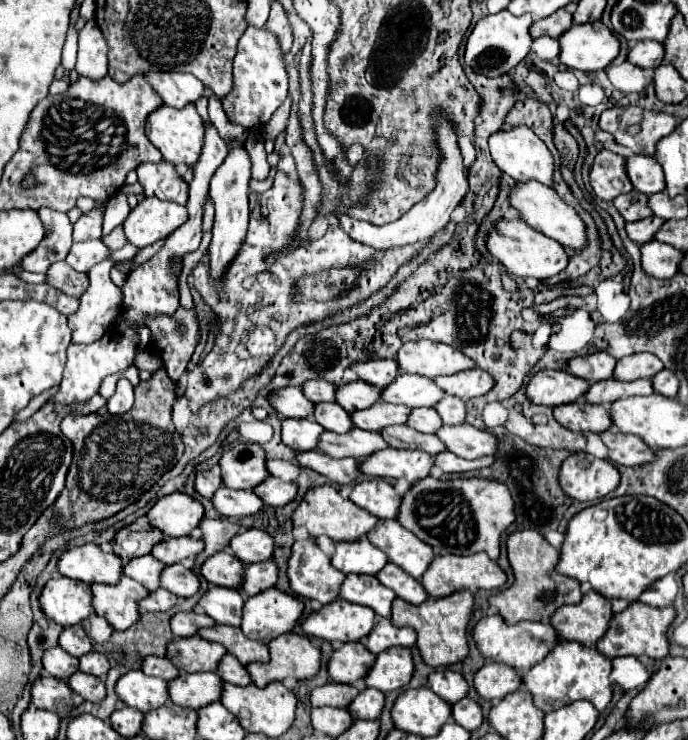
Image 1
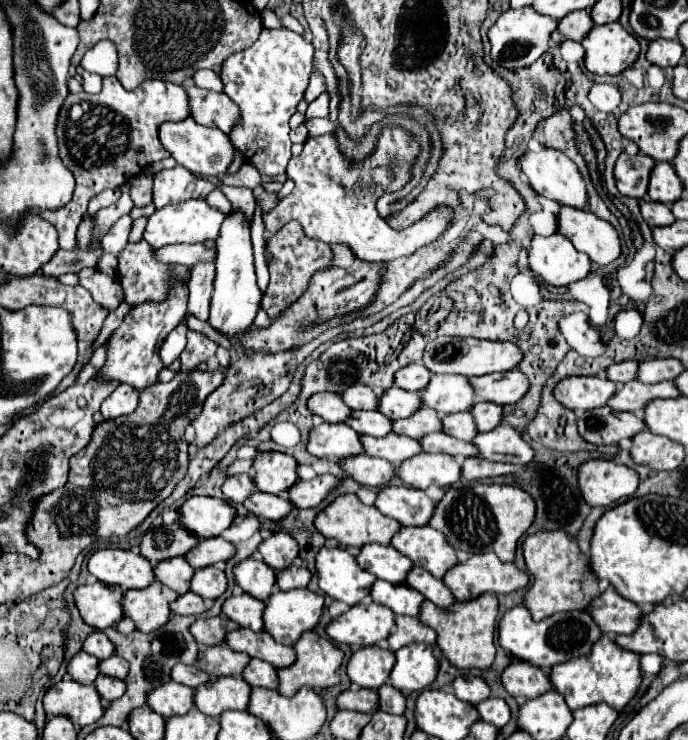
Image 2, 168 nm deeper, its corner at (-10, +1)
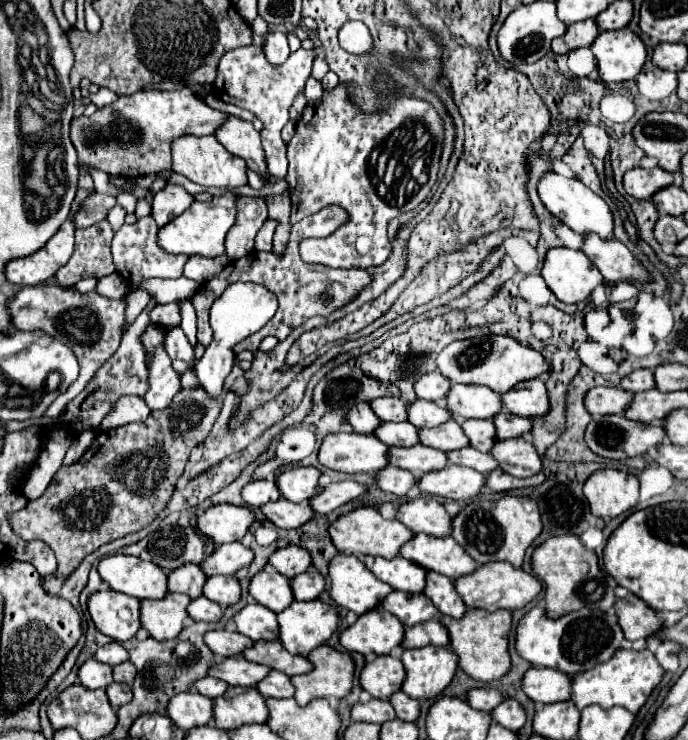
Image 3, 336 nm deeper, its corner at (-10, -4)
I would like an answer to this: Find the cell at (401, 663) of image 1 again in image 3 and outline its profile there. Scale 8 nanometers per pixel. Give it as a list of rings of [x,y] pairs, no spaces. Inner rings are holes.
[[[424,646],[404,650],[402,664],[406,668],[402,692],[410,698],[426,700],[438,696],[454,678],[456,654],[450,648]]]

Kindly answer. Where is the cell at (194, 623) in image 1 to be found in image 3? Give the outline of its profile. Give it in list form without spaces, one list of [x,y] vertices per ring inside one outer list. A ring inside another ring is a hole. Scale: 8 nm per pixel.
[[[210,630],[204,636],[204,642],[214,652],[216,660],[224,660],[224,656],[242,654],[244,648],[250,648],[254,642],[240,632],[226,632],[226,630]]]

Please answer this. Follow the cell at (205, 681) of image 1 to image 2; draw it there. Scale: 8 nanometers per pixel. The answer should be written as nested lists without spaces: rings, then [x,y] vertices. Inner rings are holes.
[[[220,677],[196,689],[194,705],[210,715],[218,717],[224,711],[246,711],[250,703],[250,685],[242,677]]]

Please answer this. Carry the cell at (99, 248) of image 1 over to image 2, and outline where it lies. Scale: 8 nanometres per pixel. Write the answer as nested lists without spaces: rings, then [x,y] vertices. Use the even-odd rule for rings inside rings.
[[[200,243],[200,245],[168,245],[168,247],[158,249],[156,255],[160,261],[180,263],[180,265],[192,269],[200,263],[214,263],[216,247],[206,247],[204,243]]]

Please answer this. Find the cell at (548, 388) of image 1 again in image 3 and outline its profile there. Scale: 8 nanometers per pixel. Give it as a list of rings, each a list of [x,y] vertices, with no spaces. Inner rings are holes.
[[[598,386],[586,392],[584,406],[592,416],[606,416],[606,414],[624,414],[626,406],[632,402],[632,394],[622,388],[608,388]]]

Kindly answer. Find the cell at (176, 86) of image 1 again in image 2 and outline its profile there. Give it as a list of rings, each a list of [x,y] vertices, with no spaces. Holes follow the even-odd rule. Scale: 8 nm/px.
[[[196,85],[188,87],[192,117],[206,127],[216,127],[230,135],[232,127],[240,123],[240,109],[224,93],[206,91]]]

